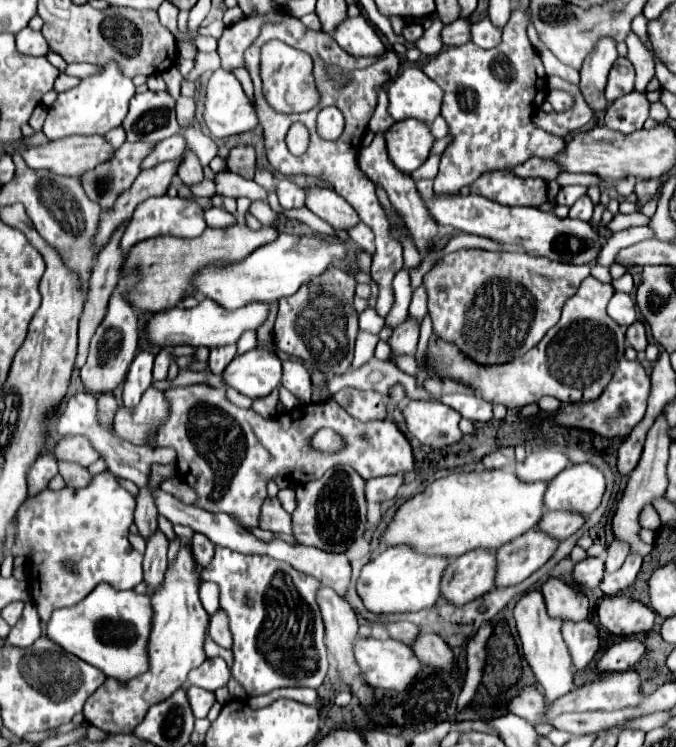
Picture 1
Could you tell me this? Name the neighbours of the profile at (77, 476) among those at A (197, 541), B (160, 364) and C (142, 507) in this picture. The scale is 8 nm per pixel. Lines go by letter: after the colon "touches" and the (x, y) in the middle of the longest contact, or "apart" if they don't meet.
A: apart
B: apart
C: apart

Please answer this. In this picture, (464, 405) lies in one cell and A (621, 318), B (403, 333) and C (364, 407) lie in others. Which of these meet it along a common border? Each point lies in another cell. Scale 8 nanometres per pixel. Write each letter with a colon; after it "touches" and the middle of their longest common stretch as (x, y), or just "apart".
A: apart
B: apart
C: apart

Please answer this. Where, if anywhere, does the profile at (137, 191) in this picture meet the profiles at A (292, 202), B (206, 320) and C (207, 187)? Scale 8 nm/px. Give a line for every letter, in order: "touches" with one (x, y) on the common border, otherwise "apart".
A: apart
B: apart
C: apart

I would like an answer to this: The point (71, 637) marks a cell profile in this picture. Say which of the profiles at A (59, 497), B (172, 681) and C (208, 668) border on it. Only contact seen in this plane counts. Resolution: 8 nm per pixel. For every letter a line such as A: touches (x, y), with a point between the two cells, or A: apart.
A: touches (88, 594)
B: touches (145, 649)
C: apart

